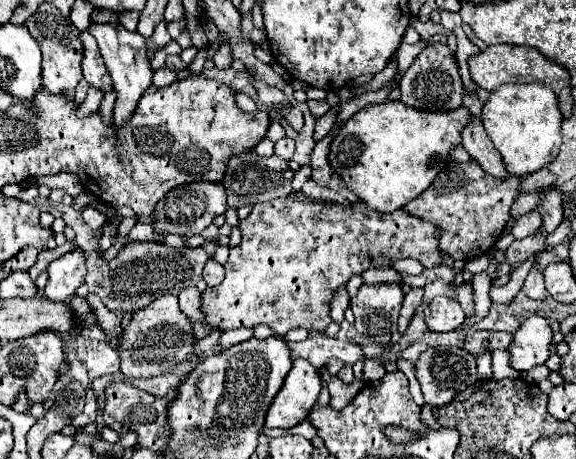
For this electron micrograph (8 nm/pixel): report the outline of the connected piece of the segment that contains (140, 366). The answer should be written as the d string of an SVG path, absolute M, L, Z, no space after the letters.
M166 293L166 297L158 297L154 303L150 303L144 309L138 309L138 313L132 315L132 321L124 329L122 335L122 373L130 379L138 377L154 377L168 369L174 369L176 365L192 359L192 327L186 319L186 315L178 307L178 297L172 297L172 293Z

